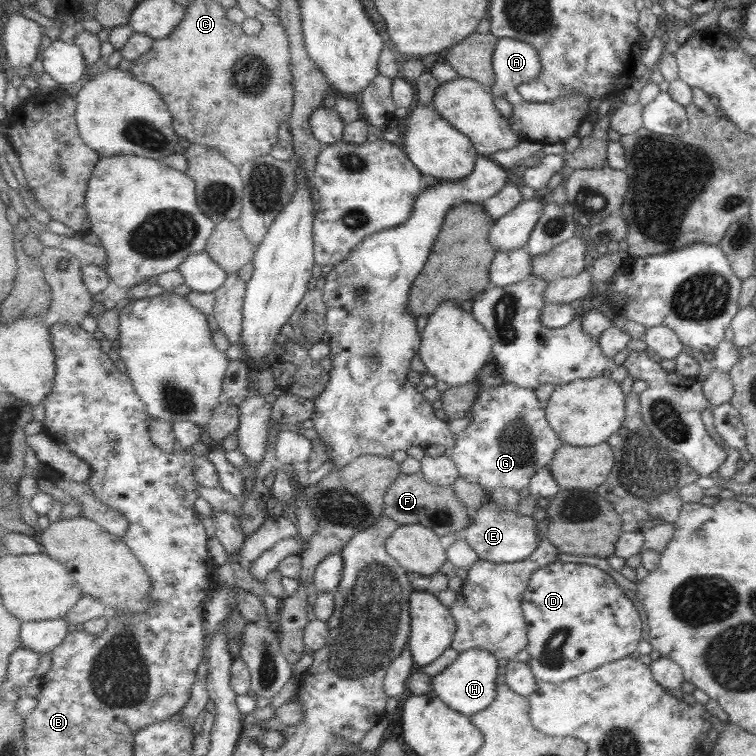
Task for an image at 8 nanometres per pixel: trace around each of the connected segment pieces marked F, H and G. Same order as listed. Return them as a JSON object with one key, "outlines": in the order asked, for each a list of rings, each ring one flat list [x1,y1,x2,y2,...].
{"outlines":[[[421,471,415,474,402,473,387,491,384,501,385,515,393,517,401,525,422,524,431,527,439,536,461,533,470,525,472,512,457,497,453,487,431,484]],[[471,649,461,652,457,659,449,664,441,673,433,676,434,691,438,698,441,698,449,707,465,715,475,715,489,709,498,696,497,678,503,670,497,662,498,657,491,654,487,649]],[[504,381,499,386,484,388,471,408,471,414,472,418,467,428,457,435,455,447,449,455,457,463,461,478,477,482,487,489,484,502,490,502,493,491,501,486,515,488,517,491,528,487,536,471,549,466,558,450,565,444,551,426,546,407,539,402,533,388,519,388,517,384,507,384]]]}

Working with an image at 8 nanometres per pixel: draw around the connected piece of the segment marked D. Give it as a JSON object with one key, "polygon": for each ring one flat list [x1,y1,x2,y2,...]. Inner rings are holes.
{"polygon":[[553,562,538,568,523,598,523,614,529,626,526,652,538,680,554,684,636,655,641,644,643,620,633,595,605,570,573,562]]}

